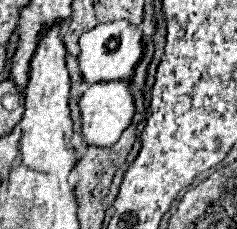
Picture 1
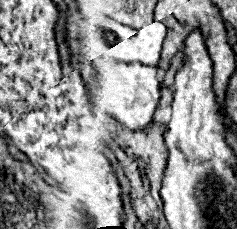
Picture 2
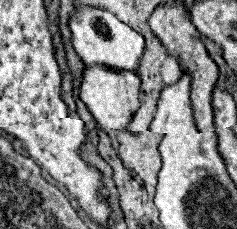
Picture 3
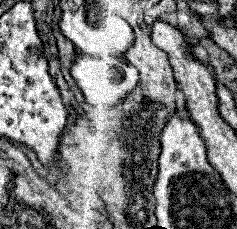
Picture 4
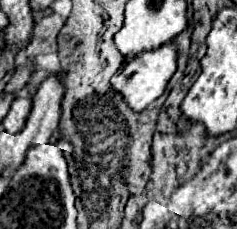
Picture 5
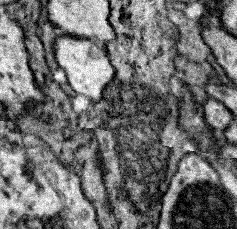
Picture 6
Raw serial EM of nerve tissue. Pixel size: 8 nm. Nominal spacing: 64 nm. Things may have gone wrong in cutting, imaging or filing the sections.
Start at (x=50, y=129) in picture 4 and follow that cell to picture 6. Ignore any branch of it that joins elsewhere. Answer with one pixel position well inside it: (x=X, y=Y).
(x=2, y=70)

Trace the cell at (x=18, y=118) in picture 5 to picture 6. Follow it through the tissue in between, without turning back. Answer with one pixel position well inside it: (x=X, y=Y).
(x=216, y=115)

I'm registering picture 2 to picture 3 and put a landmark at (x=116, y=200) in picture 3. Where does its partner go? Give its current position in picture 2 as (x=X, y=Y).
(x=118, y=191)

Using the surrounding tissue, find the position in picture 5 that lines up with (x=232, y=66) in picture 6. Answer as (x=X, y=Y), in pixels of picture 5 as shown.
(x=2, y=69)

